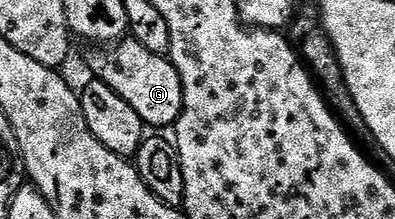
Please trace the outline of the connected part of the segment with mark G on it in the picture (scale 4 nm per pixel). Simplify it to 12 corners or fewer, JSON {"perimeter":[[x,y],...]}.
{"perimeter":[[123,41],[120,68],[88,64],[149,129],[171,129],[184,110],[171,59]]}

